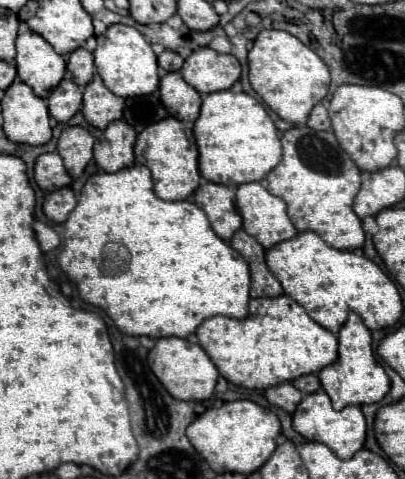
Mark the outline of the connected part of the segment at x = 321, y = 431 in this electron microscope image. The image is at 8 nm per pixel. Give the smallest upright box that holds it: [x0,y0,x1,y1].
[293,391,365,459]

